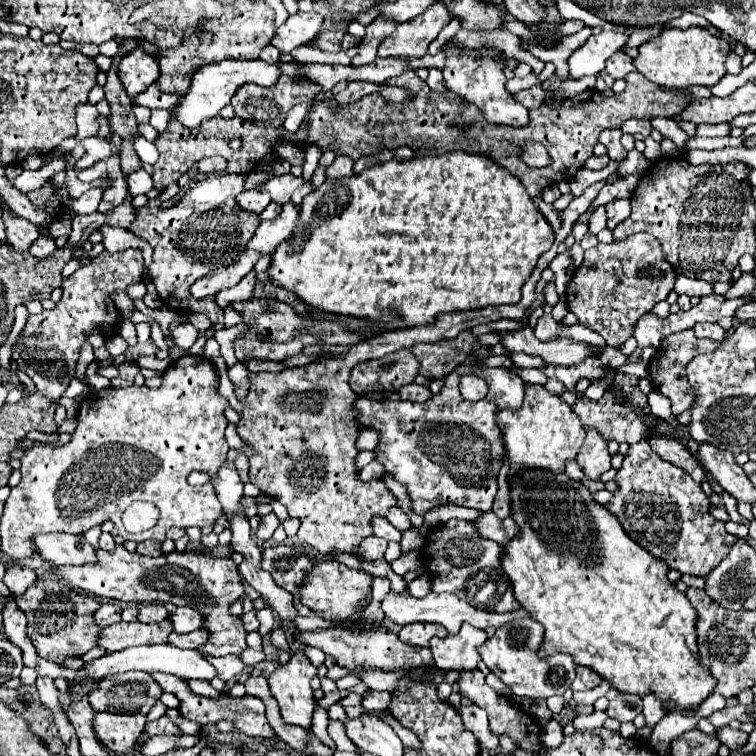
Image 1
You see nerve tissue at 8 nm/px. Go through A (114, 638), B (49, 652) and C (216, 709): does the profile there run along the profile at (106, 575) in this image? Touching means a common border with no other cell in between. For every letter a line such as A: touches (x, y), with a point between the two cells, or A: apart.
A: apart
B: touches (77, 588)
C: apart

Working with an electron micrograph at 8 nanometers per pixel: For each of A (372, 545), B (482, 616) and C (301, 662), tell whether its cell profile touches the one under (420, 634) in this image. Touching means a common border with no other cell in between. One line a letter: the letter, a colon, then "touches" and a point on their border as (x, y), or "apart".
A: apart
B: touches (429, 622)
C: apart

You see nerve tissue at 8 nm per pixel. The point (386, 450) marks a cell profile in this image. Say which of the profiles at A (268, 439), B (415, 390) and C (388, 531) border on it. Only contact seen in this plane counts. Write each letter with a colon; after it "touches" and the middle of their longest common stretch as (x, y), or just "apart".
A: touches (358, 414)
B: touches (414, 401)
C: apart

